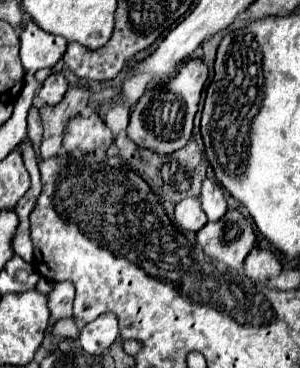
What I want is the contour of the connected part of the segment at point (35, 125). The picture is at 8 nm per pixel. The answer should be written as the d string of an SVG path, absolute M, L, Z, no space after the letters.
M32 106L27 117L28 137L33 141L33 149L37 160L41 159L40 144L43 137L43 128L41 126L41 116L39 110Z

